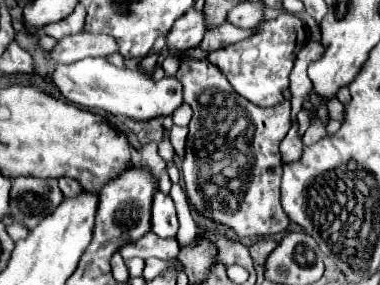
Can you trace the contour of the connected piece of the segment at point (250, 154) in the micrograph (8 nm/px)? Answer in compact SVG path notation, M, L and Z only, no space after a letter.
M169 51L179 57L177 79L185 83L185 103L193 109L189 123L187 155L181 165L189 201L195 209L235 229L239 237L277 235L289 227L279 203L281 153L279 143L291 127L291 103L285 99L273 107L259 107L243 99L221 71L207 59L189 59L183 51Z

